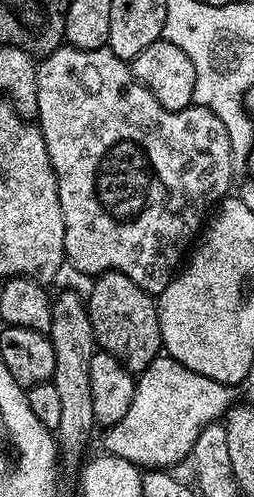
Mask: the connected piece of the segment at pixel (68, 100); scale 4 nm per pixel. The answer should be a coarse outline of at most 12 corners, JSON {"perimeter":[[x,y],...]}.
{"perimeter":[[107,48],[36,67],[66,261],[158,296],[230,136]]}

